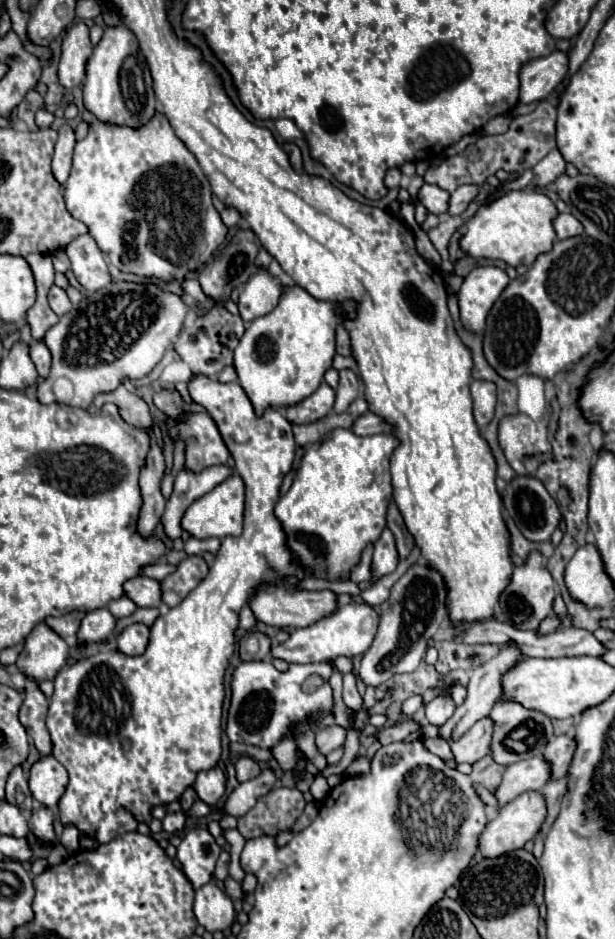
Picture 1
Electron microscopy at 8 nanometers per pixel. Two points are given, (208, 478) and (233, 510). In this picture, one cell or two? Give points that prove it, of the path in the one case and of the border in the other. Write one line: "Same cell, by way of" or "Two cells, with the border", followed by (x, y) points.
Two cells, with the border (184, 530), (181, 521), (187, 509), (193, 504), (193, 501), (200, 499), (235, 473)

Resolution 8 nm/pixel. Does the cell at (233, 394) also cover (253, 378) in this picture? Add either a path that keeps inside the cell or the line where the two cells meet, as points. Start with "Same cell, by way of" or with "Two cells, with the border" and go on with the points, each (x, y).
Two cells, with the border (238, 382), (249, 396), (258, 414), (266, 411), (269, 407), (283, 409)

